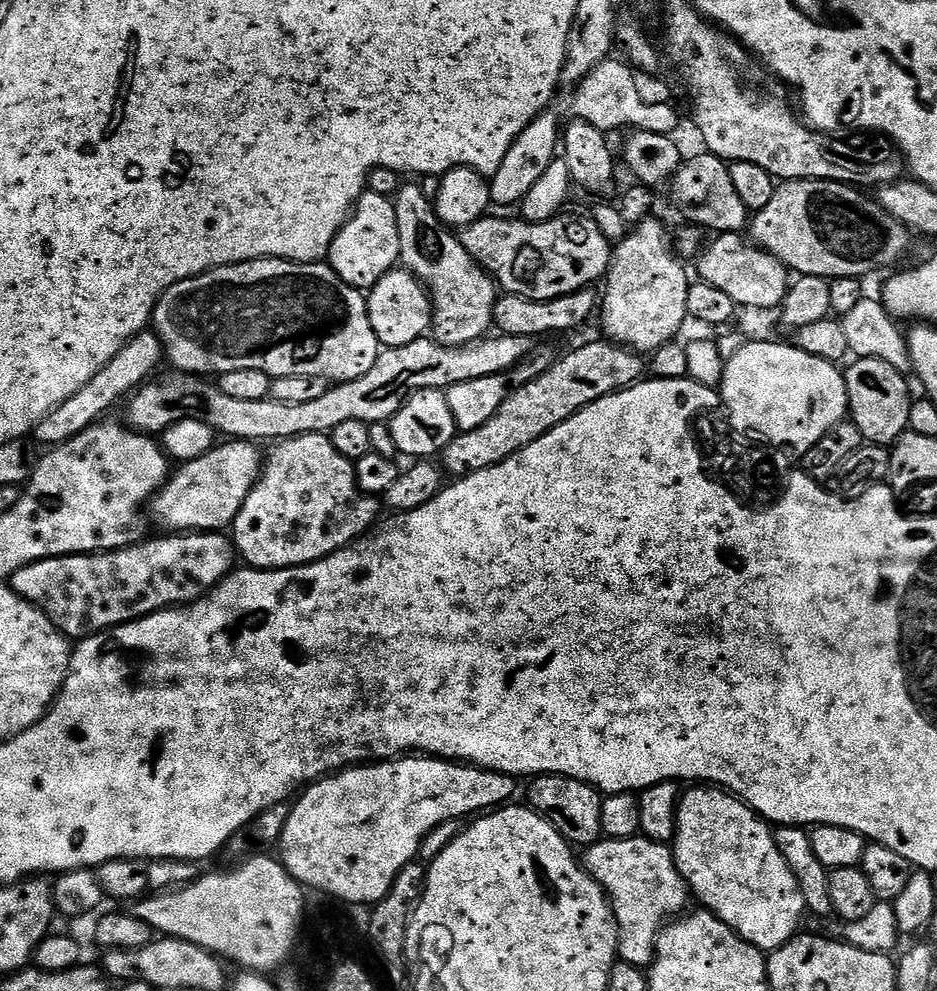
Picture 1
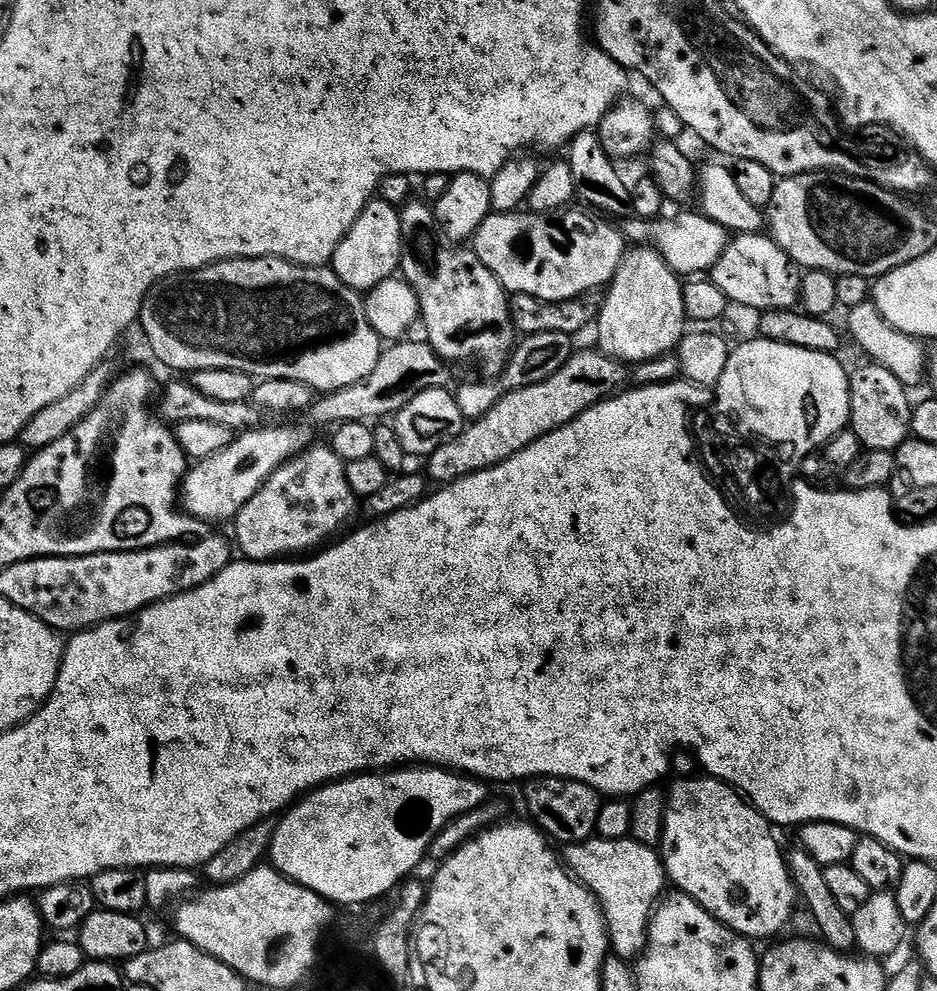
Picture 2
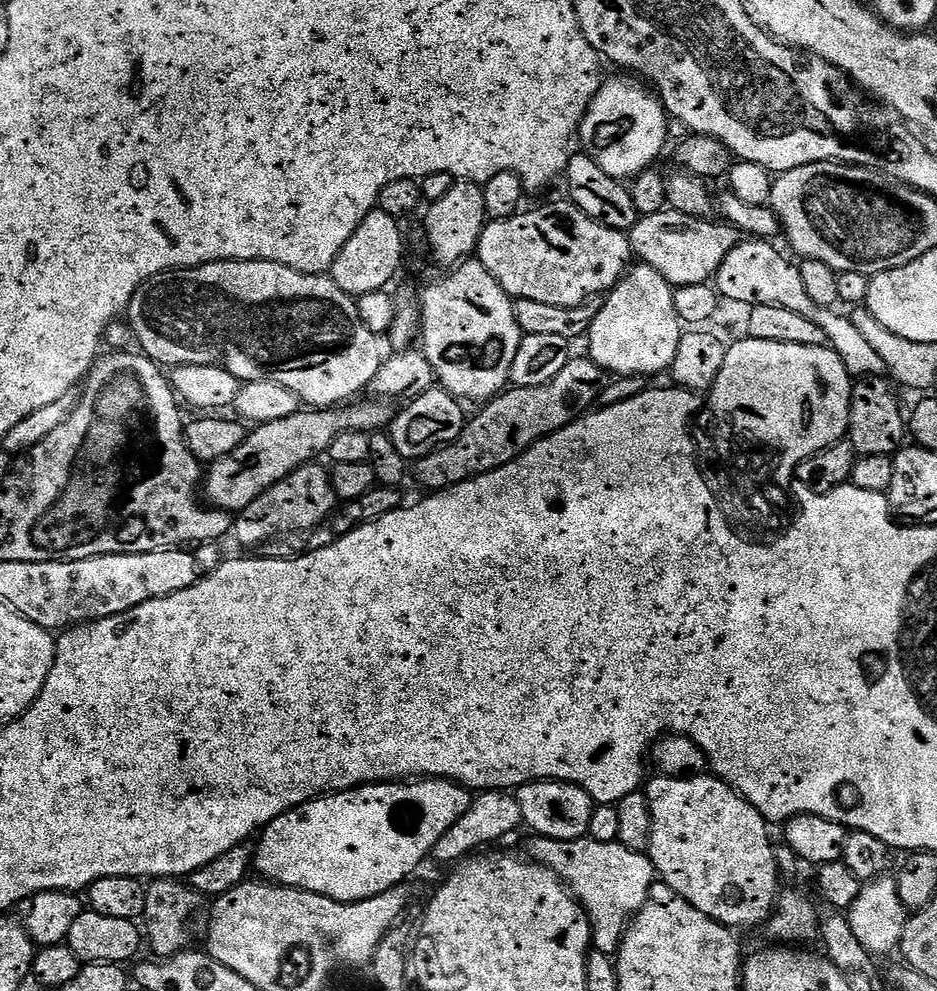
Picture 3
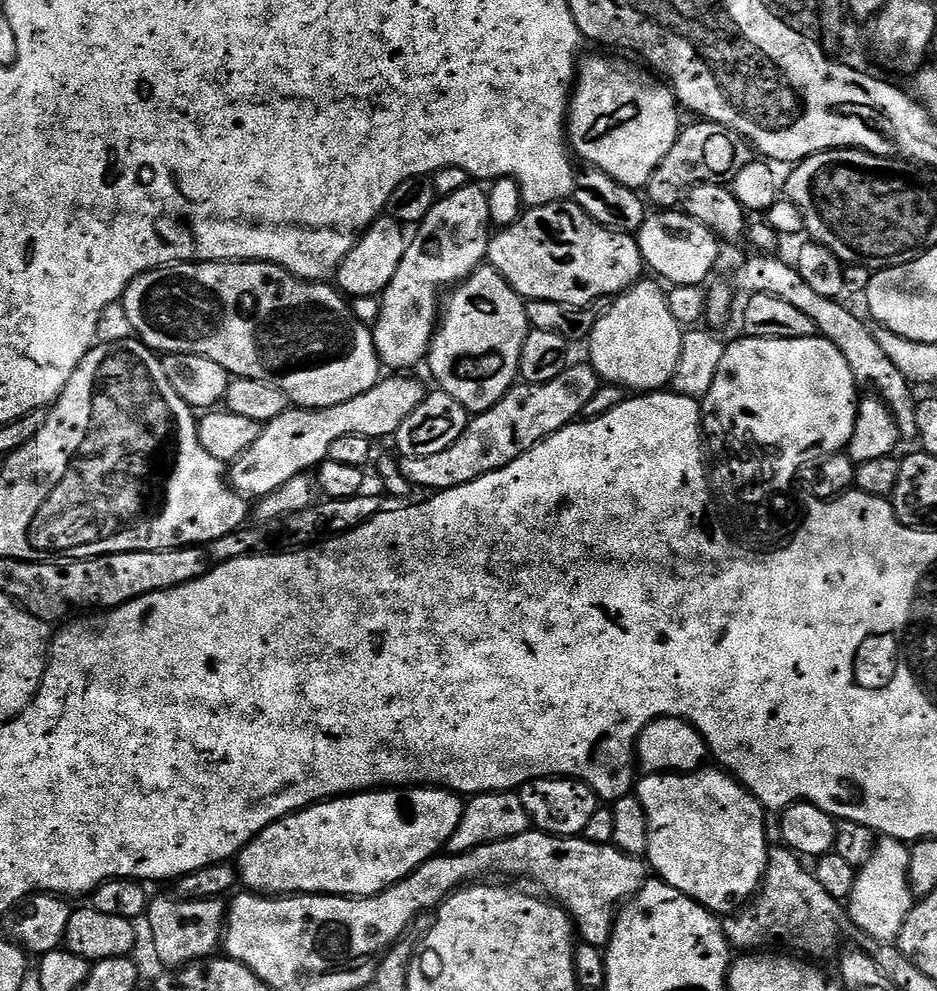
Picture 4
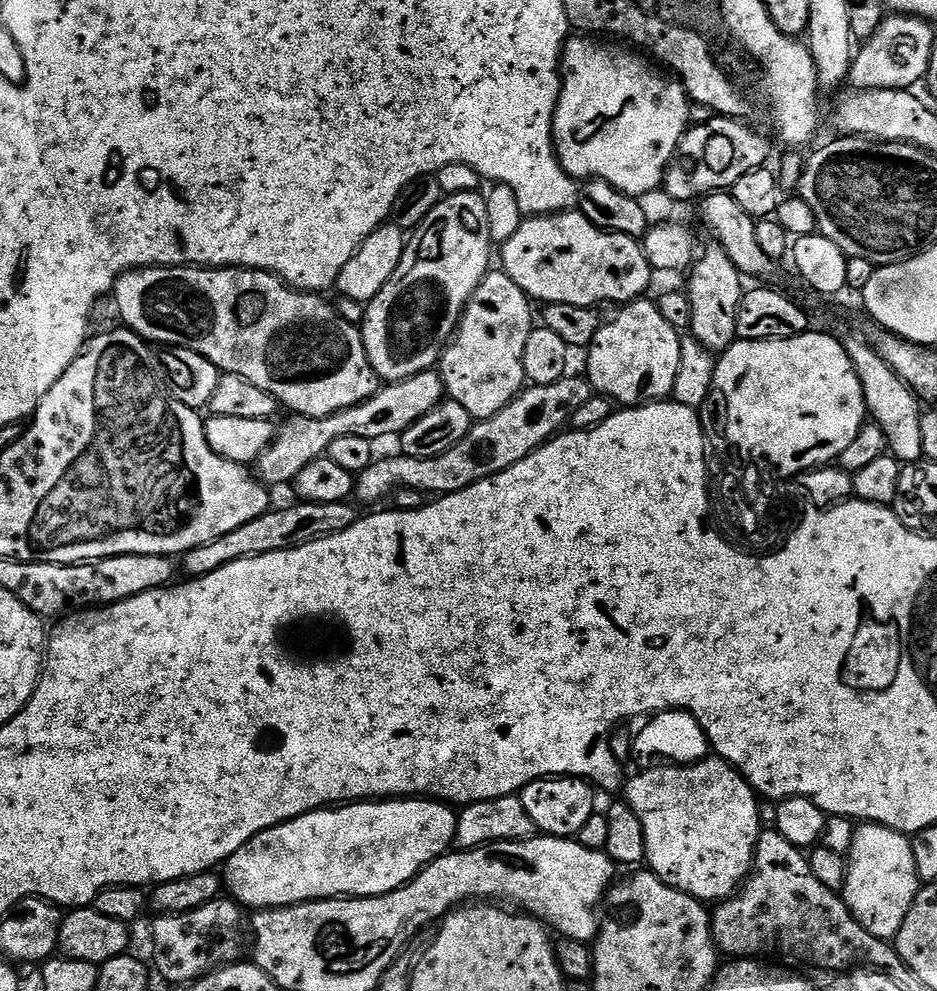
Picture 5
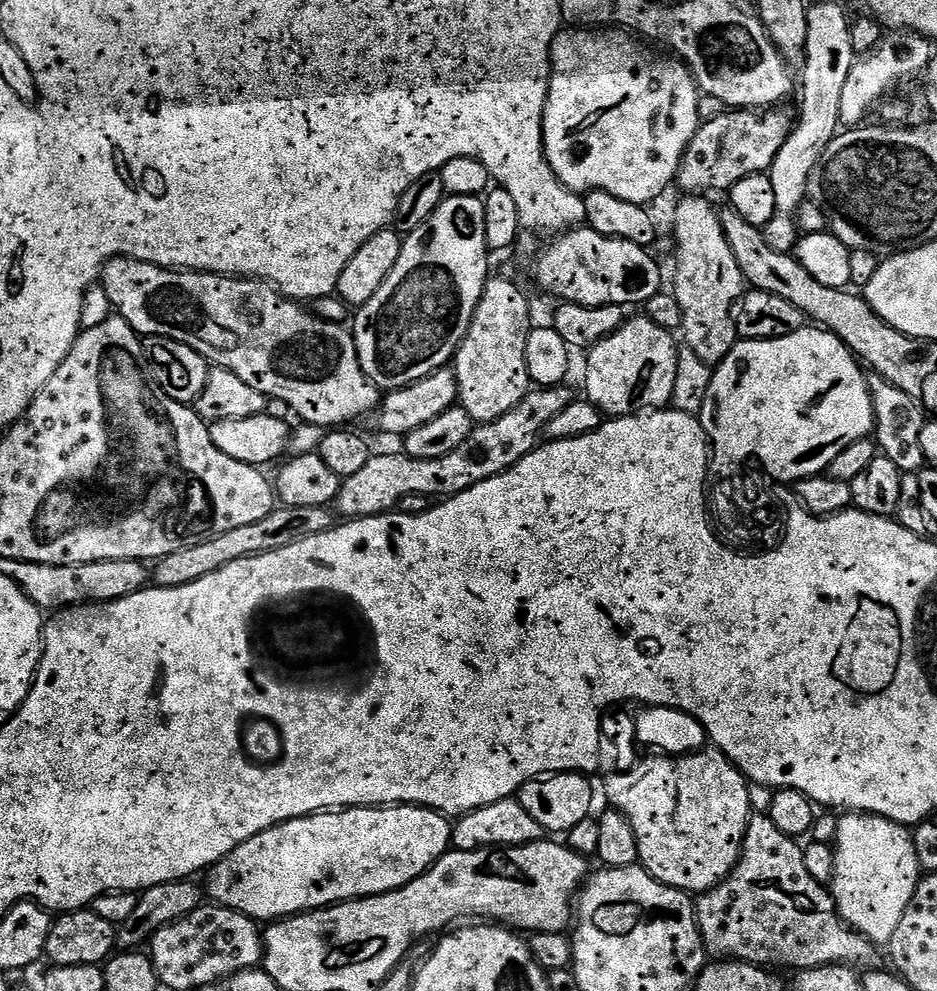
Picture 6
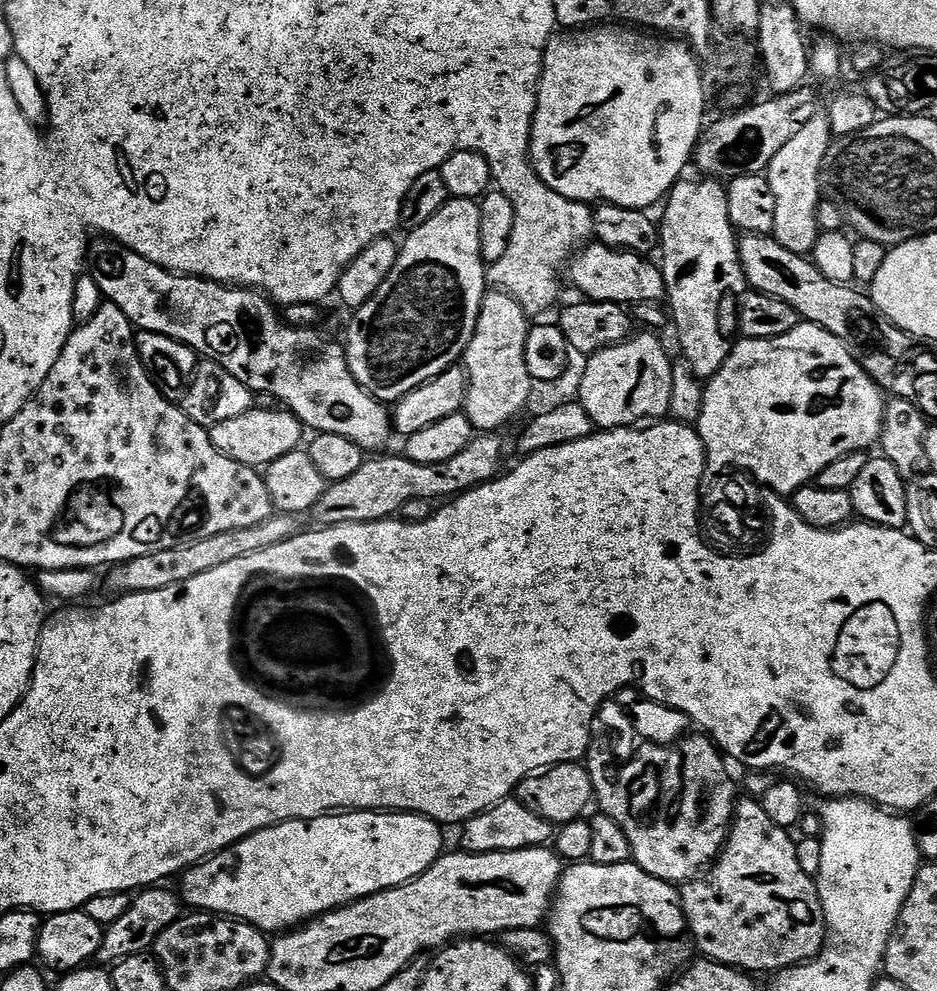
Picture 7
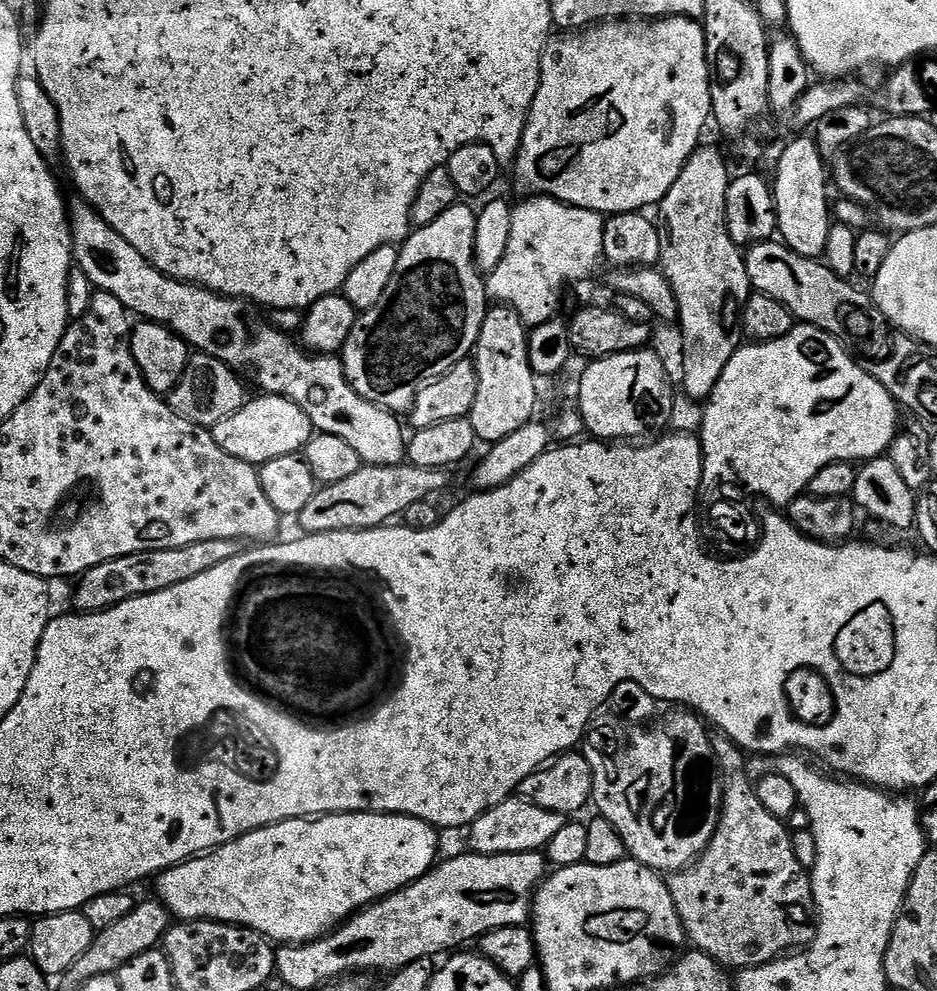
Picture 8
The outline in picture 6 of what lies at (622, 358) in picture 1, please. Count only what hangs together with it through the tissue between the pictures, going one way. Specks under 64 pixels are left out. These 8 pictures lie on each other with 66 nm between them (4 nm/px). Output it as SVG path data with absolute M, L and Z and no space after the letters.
M541 388L529 390L526 398L514 406L502 418L492 420L488 424L473 427L470 438L458 446L458 450L450 450L442 458L414 458L397 454L397 456L380 456L373 454L366 466L358 470L358 474L343 477L340 489L334 501L334 508L341 517L348 520L359 520L361 516L382 516L393 511L402 498L407 495L424 495L429 498L447 498L457 496L478 482L486 482L508 468L512 468L526 454L537 447L544 436L544 428L566 407L570 399L567 389Z

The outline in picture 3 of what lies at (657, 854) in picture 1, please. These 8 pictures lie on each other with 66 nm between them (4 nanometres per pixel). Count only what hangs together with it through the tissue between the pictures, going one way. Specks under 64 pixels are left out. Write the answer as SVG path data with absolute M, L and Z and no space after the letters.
M591 838L578 840L545 840L533 839L531 859L544 865L570 889L578 903L584 908L584 913L592 923L592 943L595 951L615 957L620 950L620 943L624 941L624 934L629 924L636 919L637 914L652 893L653 884L657 883L658 873L652 865L652 860L643 852L635 852L618 842L598 842Z

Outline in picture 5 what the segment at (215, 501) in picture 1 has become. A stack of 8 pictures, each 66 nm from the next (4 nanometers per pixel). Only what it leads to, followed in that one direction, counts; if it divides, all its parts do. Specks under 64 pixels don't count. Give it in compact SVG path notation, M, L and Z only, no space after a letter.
M429 370L419 372L405 380L394 380L385 383L370 399L360 404L350 406L346 410L338 410L329 416L314 418L313 416L289 415L288 421L276 429L276 436L270 441L267 448L256 457L254 472L261 484L291 485L303 467L314 462L327 453L330 442L337 438L357 437L379 442L383 436L399 437L422 414L430 414L434 406L438 406L445 399L444 383L439 371Z

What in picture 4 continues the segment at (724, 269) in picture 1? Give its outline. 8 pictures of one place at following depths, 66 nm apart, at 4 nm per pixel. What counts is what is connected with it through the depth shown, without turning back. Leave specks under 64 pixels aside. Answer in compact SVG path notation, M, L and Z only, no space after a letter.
M752 254L752 257L741 266L736 272L735 287L744 294L757 296L758 294L767 294L774 298L782 298L782 302L790 302L800 313L806 314L810 322L814 322L817 333L823 336L825 340L830 341L846 358L846 366L854 374L857 385L864 386L869 384L871 391L880 399L886 402L886 406L891 410L892 417L896 419L896 425L900 431L901 437L910 442L916 440L916 431L918 422L916 421L917 397L912 397L914 392L913 385L908 383L907 378L890 362L890 358L882 351L882 346L874 342L874 334L869 321L863 320L860 316L855 316L846 305L840 304L839 299L831 300L822 298L815 290L804 281L800 271L791 263L779 260L776 254Z

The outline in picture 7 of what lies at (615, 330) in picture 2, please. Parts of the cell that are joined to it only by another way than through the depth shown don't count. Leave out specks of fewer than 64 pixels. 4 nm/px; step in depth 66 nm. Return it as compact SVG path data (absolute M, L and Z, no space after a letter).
M648 330L641 333L588 357L578 402L597 429L631 428L669 415L673 357L666 354L659 335Z

